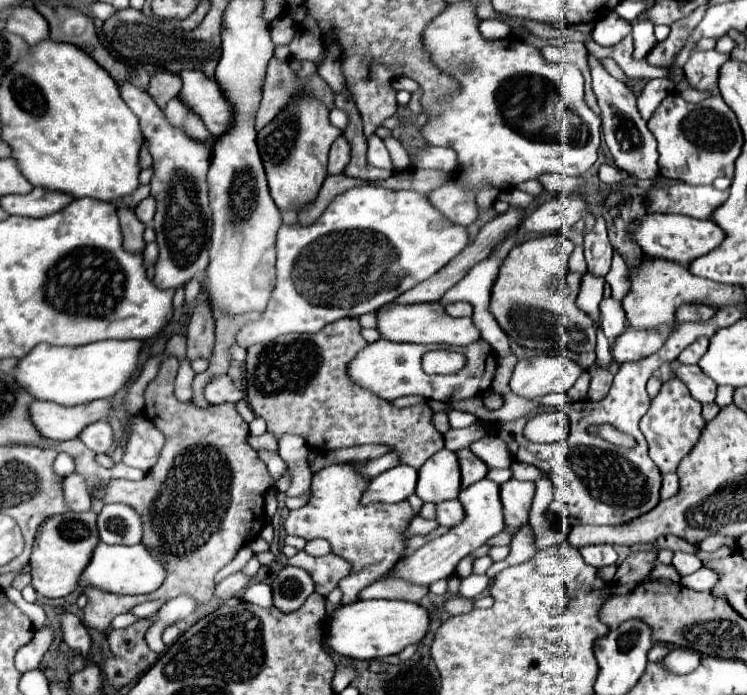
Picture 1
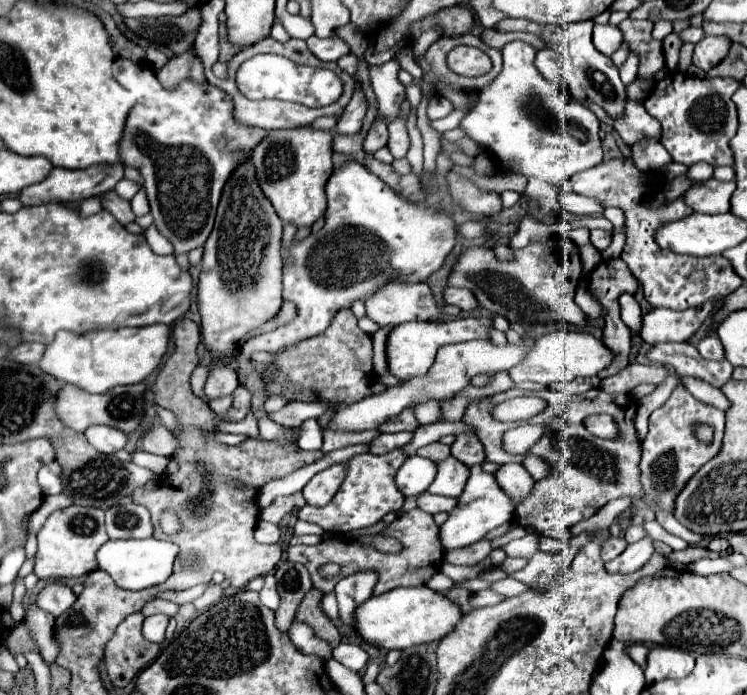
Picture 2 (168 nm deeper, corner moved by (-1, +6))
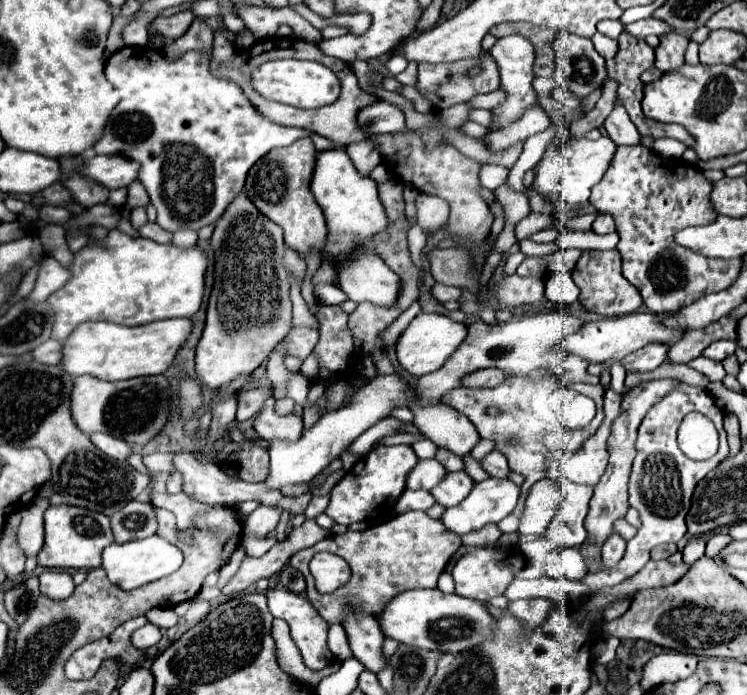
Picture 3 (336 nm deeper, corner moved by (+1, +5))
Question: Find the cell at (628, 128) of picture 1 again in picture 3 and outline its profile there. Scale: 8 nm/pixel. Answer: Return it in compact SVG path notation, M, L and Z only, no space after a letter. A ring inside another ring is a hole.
M560 30L556 36L556 72L554 84L564 86L580 96L602 88L608 78L604 58L594 50L590 38L580 38Z

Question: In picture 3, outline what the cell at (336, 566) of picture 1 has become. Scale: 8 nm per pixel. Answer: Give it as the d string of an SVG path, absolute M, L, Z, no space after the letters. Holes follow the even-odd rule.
M412 510L404 512L388 522L370 526L362 532L344 532L338 536L328 536L318 544L296 552L290 558L290 564L300 570L306 578L306 596L312 606L320 612L326 622L340 622L344 602L362 604L364 610L372 616L384 610L384 606L400 592L410 588L434 588L438 576L446 570L450 556L460 548L460 536L450 534L440 520L430 518L426 512ZM318 552L332 552L344 558L352 570L352 578L334 590L332 594L318 594L314 588L312 574L308 572L308 562Z

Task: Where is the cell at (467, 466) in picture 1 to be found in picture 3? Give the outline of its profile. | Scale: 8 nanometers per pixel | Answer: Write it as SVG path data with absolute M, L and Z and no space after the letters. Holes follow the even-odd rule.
M446 404L436 406L416 406L414 412L414 424L416 428L430 438L436 446L444 446L456 456L464 458L470 454L470 450L480 442L480 436L474 428L474 424L460 412L452 410Z

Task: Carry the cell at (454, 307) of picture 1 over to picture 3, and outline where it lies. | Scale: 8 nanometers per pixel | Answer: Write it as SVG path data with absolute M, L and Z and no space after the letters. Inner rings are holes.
M436 284L432 288L432 296L438 300L438 302L448 302L448 300L458 300L462 296L462 290L460 288L454 288L454 286L444 286L444 284Z

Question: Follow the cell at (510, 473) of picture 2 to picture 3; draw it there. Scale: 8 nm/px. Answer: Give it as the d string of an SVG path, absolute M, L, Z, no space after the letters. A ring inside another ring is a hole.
M492 450L492 452L482 460L482 468L484 468L490 476L494 476L494 478L508 478L508 476L510 476L510 468L508 468L506 458L504 458L500 452L496 452L496 450Z

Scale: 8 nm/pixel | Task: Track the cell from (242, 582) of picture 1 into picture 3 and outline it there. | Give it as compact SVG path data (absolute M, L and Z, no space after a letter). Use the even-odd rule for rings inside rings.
M194 598L192 602L190 602L190 608L188 608L188 612L186 612L186 622L188 624L196 624L200 618L204 618L206 614L208 614L208 610L210 610L210 602L208 600L202 600L202 598Z

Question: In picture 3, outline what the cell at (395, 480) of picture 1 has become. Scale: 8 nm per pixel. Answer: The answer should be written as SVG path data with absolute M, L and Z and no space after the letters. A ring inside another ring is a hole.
M420 460L416 468L406 478L406 488L408 490L432 490L440 478L444 478L446 470L440 462L436 460Z

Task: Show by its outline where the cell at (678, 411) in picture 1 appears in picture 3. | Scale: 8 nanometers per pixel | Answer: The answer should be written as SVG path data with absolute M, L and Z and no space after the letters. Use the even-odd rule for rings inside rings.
M680 384L674 392L666 394L658 404L654 404L648 414L644 416L640 430L638 430L638 440L636 440L636 458L632 464L632 474L630 474L630 482L628 482L628 494L630 494L630 506L636 508L640 512L640 520L642 520L642 528L638 530L638 534L628 542L626 554L624 558L612 566L612 568L602 568L594 574L586 574L580 582L570 582L570 580L556 580L550 576L542 576L536 580L514 580L504 596L512 602L512 600L520 600L520 598L552 598L554 602L562 602L562 604L574 604L582 598L586 598L586 594L600 590L604 586L614 586L620 584L622 580L634 576L638 570L642 570L646 566L646 562L650 560L650 550L658 544L668 544L668 542L678 542L684 534L686 534L686 514L690 508L690 498L694 492L694 486L720 462L728 456L728 442L726 442L726 432L722 428L722 418L724 418L724 410L716 404L716 400L704 390L704 388L696 388L696 386L688 386L688 384ZM688 412L702 412L704 416L708 416L714 426L720 432L720 448L718 454L710 460L704 462L696 462L686 458L686 454L682 450L678 450L676 444L676 430L682 422L682 418Z

